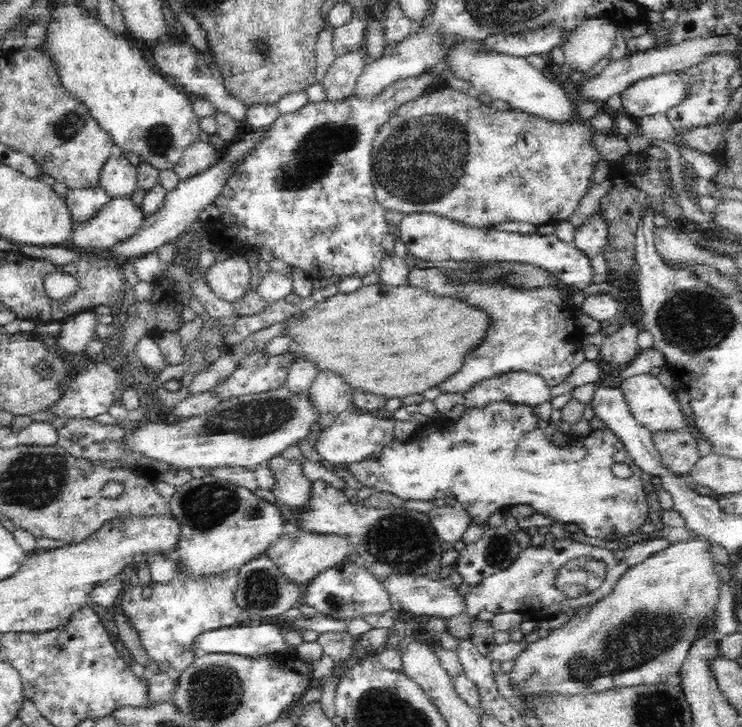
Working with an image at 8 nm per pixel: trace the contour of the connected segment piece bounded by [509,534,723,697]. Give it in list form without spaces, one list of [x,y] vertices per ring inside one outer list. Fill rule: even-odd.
[[[694,534],[688,540],[672,542],[667,547],[664,547],[664,550],[654,553],[645,562],[634,566],[632,569],[627,569],[620,576],[620,580],[612,587],[612,590],[607,595],[604,595],[604,598],[580,609],[564,625],[552,630],[546,638],[539,638],[534,642],[530,642],[528,648],[520,656],[516,656],[514,667],[509,674],[511,687],[516,694],[523,697],[528,693],[579,693],[578,690],[606,690],[606,688],[616,688],[616,686],[636,686],[666,682],[670,676],[680,673],[682,664],[686,660],[688,652],[690,652],[690,646],[696,640],[705,636],[710,628],[716,630],[715,613],[719,605],[720,593],[722,592],[721,585],[723,584],[720,576],[718,576],[716,564],[718,562],[714,558],[710,541],[702,535]]]

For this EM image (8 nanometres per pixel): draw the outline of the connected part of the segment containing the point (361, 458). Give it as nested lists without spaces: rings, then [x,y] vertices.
[[[352,409],[343,410],[329,427],[325,427],[314,448],[322,460],[328,461],[334,467],[352,467],[365,462],[372,456],[377,456],[390,444],[395,442],[395,420],[378,418],[368,412],[357,412]]]

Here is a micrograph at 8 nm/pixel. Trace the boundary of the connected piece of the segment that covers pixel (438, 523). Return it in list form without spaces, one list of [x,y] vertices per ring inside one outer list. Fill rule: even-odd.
[[[434,506],[428,512],[428,518],[442,542],[461,546],[462,536],[472,524],[472,517],[462,506]]]

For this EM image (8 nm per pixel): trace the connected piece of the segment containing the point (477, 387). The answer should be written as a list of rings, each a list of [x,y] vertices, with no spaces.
[[[511,372],[479,381],[463,392],[465,408],[486,408],[494,402],[509,402],[535,408],[553,397],[550,387],[537,374]]]

